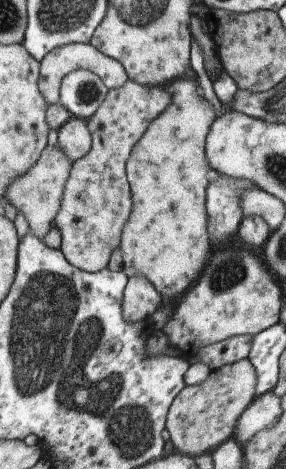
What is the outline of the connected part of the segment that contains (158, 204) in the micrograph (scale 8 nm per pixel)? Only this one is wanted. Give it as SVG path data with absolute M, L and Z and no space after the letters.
M197 76L194 79L178 79L173 81L167 85L167 88L172 94L171 103L149 124L148 130L142 135L139 142L135 144L128 160L125 162L125 171L127 172L127 179L132 193L132 210L130 211L128 220L124 223L119 249L121 250L121 258L123 260L122 268L128 279L133 276L143 276L152 283L152 286L161 294L162 298L177 300L190 287L194 286L212 255L213 243L211 238L208 237L208 229L206 228L208 220L205 198L206 189L209 185L206 172L208 172L210 166L205 153L205 140L212 121L217 117L213 106L203 97Z

